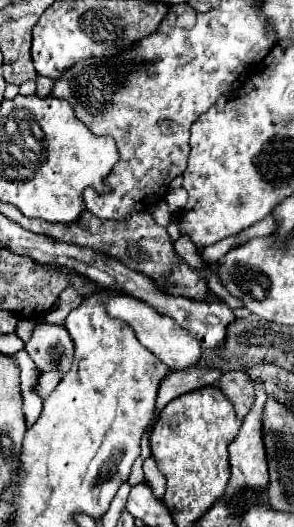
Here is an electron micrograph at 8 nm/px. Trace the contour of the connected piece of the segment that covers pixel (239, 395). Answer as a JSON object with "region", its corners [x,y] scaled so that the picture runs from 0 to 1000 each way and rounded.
{"region":[[[769,706],[741,721],[741,736],[789,759],[803,786],[830,793],[864,767],[864,732],[837,706]]]}

